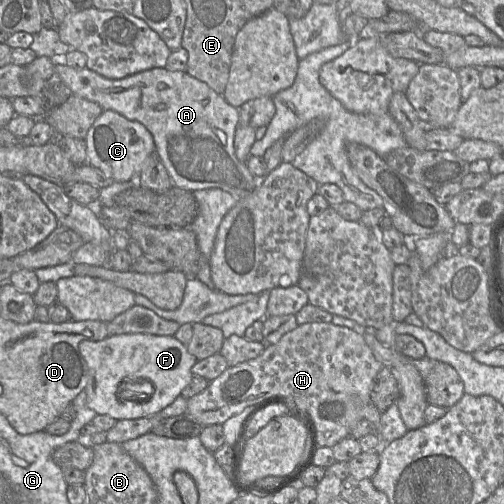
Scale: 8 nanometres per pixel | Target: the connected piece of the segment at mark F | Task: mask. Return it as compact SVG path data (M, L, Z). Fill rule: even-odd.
M142 333L110 335L100 341L85 339L79 343L79 351L87 365L84 388L87 407L96 414L108 415L117 421L145 418L167 407L191 382L191 368L197 361L174 336ZM143 380L150 381L154 387L150 397L130 400L118 396L121 382L137 383Z

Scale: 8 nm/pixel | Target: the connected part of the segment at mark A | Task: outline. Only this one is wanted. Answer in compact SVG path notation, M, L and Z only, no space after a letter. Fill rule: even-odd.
M57 61L55 77L67 86L72 94L97 103L103 111L113 110L129 120L142 123L153 135L156 152L173 186L189 191L219 188L237 199L250 195L258 186L260 179L250 172L246 162L240 161L235 153L234 138L239 125L239 109L230 105L223 95L215 92L205 82L190 76L186 71L153 68L123 79L108 79L87 67L75 69L63 61Z

